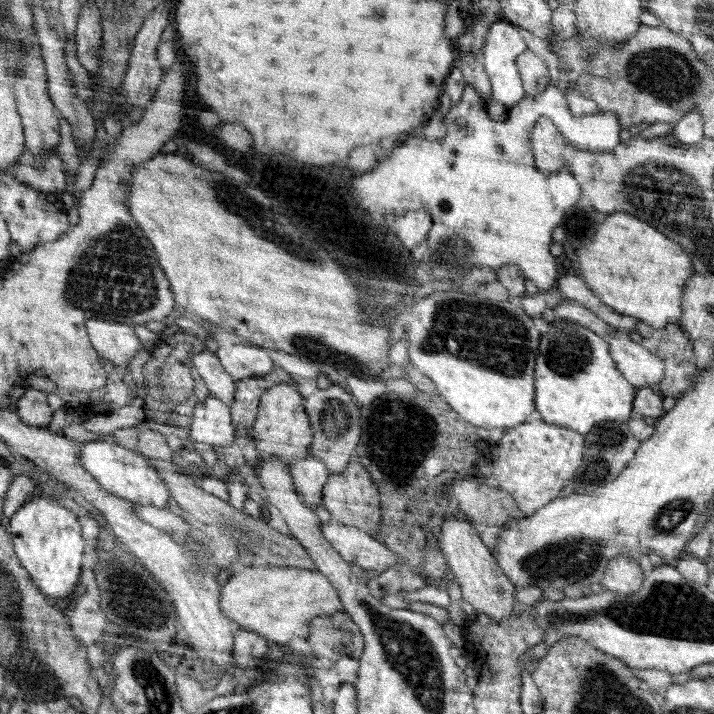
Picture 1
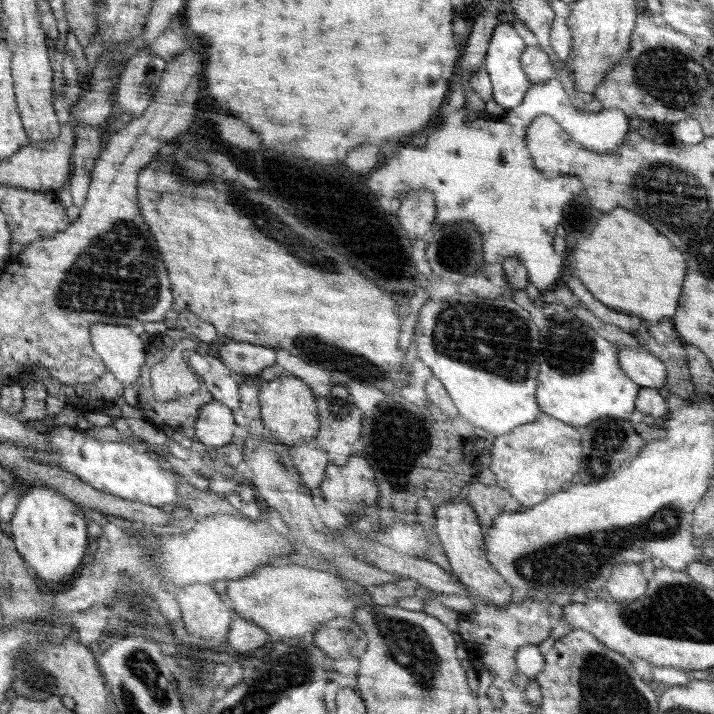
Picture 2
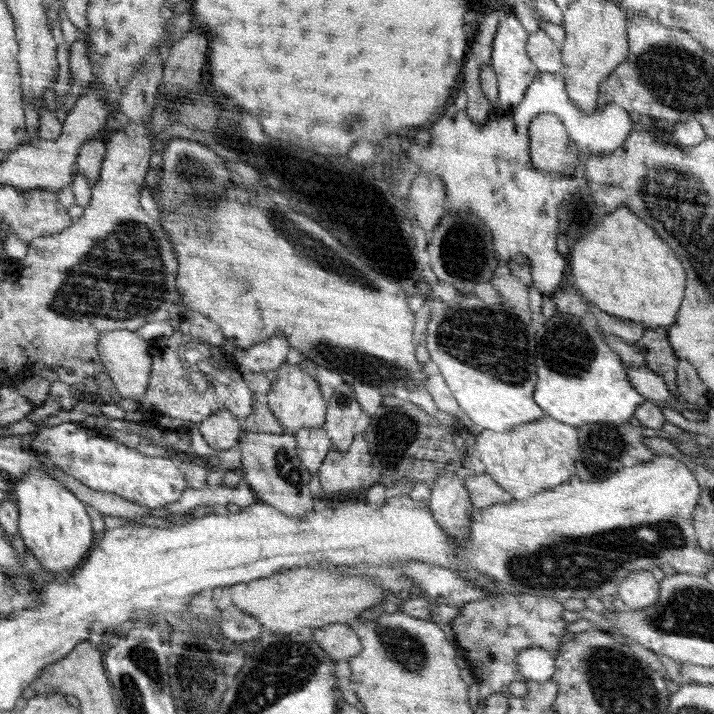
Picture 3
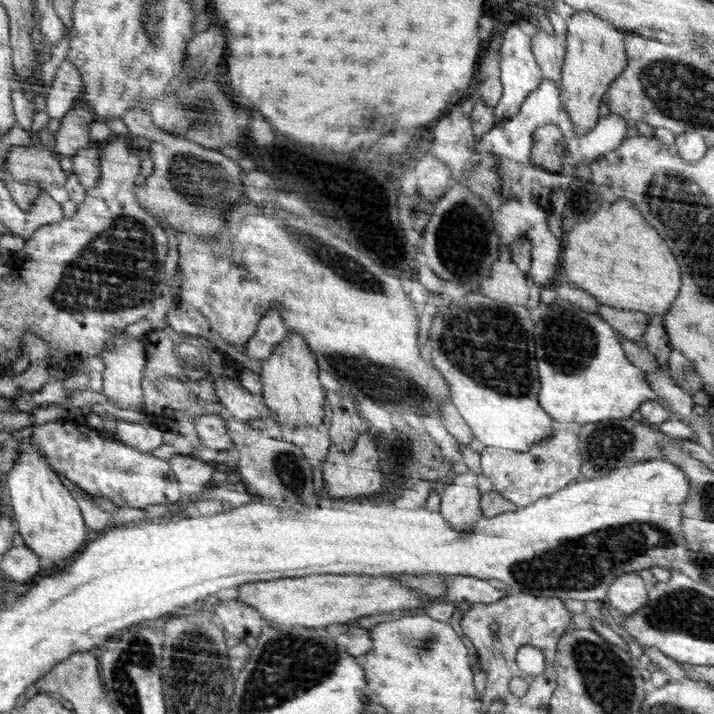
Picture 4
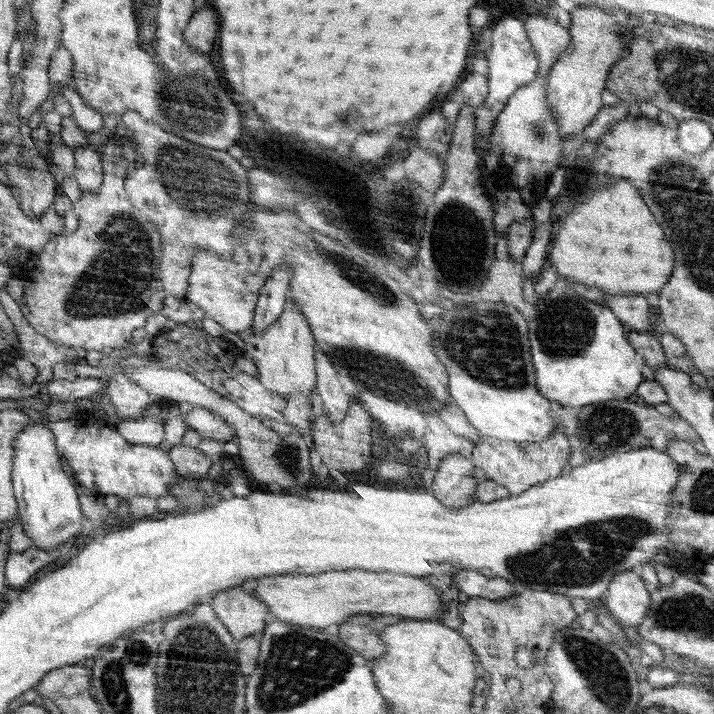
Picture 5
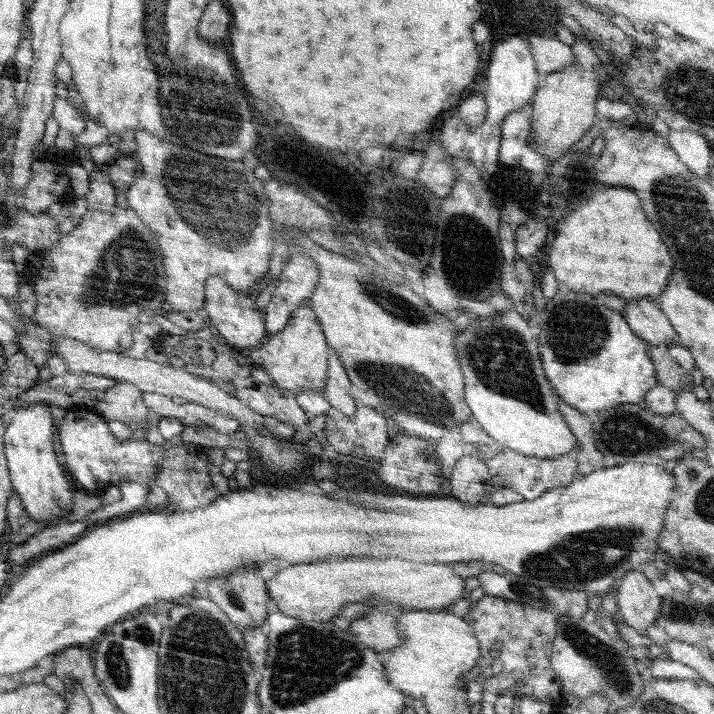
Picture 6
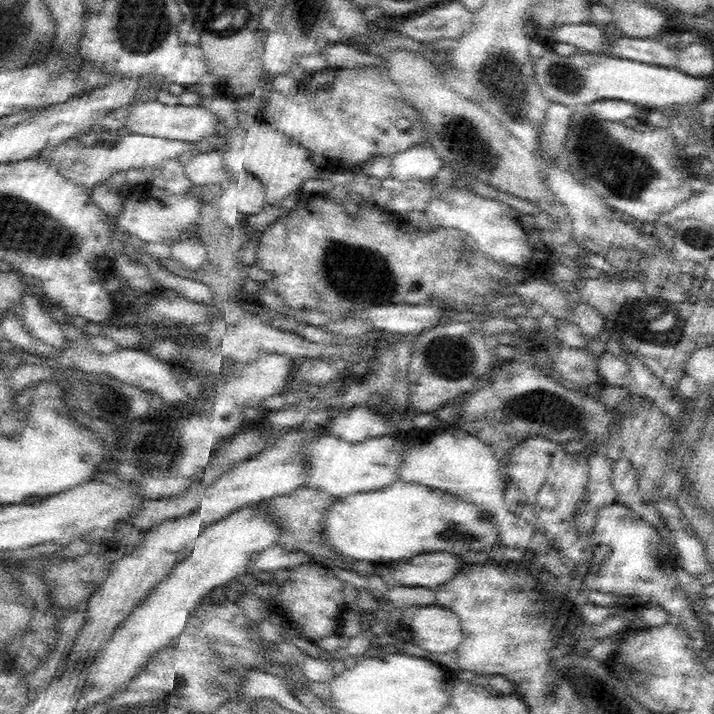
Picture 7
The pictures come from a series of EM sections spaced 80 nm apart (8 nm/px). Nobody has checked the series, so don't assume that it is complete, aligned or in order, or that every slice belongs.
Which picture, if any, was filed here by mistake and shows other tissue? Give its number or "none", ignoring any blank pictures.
7

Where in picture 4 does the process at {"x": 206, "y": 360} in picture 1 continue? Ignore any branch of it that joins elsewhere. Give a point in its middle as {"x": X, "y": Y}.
{"x": 242, "y": 404}

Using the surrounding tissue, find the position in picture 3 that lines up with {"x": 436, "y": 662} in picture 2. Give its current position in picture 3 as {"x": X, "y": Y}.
{"x": 431, "y": 670}

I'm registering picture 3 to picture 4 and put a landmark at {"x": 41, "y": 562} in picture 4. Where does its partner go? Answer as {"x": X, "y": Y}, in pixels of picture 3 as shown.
{"x": 46, "y": 558}

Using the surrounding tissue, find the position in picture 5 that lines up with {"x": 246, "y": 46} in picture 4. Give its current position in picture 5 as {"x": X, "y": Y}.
{"x": 229, "y": 42}

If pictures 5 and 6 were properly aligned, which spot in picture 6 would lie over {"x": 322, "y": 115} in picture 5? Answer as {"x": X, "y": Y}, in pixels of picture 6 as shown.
{"x": 326, "y": 121}

